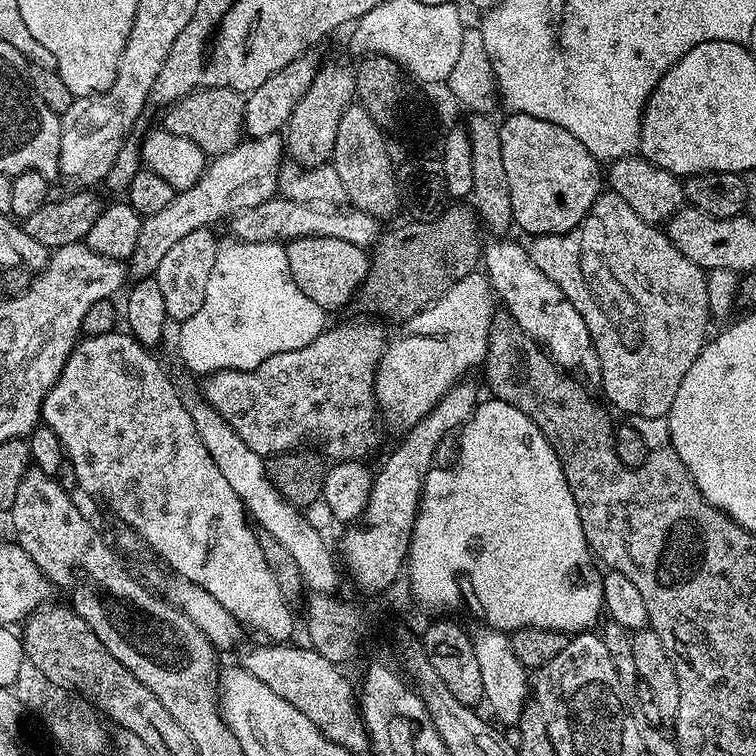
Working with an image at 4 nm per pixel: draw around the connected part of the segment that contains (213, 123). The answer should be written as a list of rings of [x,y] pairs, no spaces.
[[[200,88],[174,101],[166,108],[163,113],[165,114],[163,127],[174,134],[182,134],[182,138],[190,138],[190,142],[201,148],[205,157],[221,156],[234,150],[234,146],[238,146],[240,141],[245,139],[244,102],[245,97],[232,88]]]

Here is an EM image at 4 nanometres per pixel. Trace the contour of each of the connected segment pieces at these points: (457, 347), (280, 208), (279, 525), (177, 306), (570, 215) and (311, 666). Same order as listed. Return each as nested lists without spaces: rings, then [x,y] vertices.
[[[477,270],[450,286],[445,293],[434,301],[429,308],[422,309],[414,318],[403,321],[399,325],[400,333],[389,339],[387,348],[376,368],[376,406],[383,419],[396,428],[407,430],[413,428],[452,387],[469,375],[471,368],[479,369],[488,353],[488,339],[494,319],[494,293],[492,284],[483,271]]]
[[[279,194],[258,206],[250,206],[250,210],[237,212],[235,216],[231,217],[230,224],[232,224],[231,235],[235,239],[246,242],[266,242],[267,240],[287,242],[303,236],[326,236],[340,238],[345,242],[352,242],[354,246],[368,250],[382,235],[381,221],[368,212],[351,206],[343,208],[303,204],[297,200],[286,200]]]
[[[185,387],[180,397],[182,406],[186,406],[186,414],[190,414],[194,428],[202,438],[202,444],[206,446],[206,450],[210,450],[210,458],[214,458],[226,482],[230,482],[234,494],[238,494],[238,498],[244,503],[244,511],[263,531],[274,534],[274,538],[278,538],[278,542],[282,542],[282,546],[286,546],[286,551],[294,557],[294,562],[298,562],[305,589],[312,592],[335,593],[340,580],[332,569],[332,552],[328,549],[323,534],[304,517],[305,513],[301,509],[291,504],[276,489],[268,476],[265,457],[250,450],[250,446],[242,442],[242,438],[230,426],[230,422],[226,422],[226,418],[222,418],[222,414],[218,414],[218,410],[214,410],[214,406],[210,406],[210,402],[206,402],[197,389],[195,392],[194,389]]]
[[[211,227],[190,230],[170,250],[166,250],[162,262],[158,262],[155,280],[162,290],[162,299],[166,302],[166,314],[169,321],[183,322],[194,318],[202,302],[206,302],[206,286],[210,283],[210,270],[214,270],[214,258],[218,258],[221,241]]]
[[[514,112],[505,115],[500,124],[500,137],[502,138],[502,162],[506,166],[506,182],[510,182],[510,206],[515,227],[529,232],[529,237],[549,236],[574,230],[582,218],[594,206],[602,191],[601,165],[570,134],[570,130],[562,130],[554,122],[546,122],[542,118],[534,118],[530,114]]]
[[[262,642],[244,652],[244,657],[238,660],[239,667],[254,674],[278,698],[286,698],[294,710],[302,710],[318,730],[330,742],[350,750],[353,754],[360,752],[367,753],[370,745],[368,743],[368,732],[364,729],[364,719],[360,716],[360,705],[357,693],[354,691],[354,684],[351,684],[346,677],[340,673],[340,664],[330,662],[322,658],[310,646],[304,648],[291,648],[293,645],[288,642]]]

